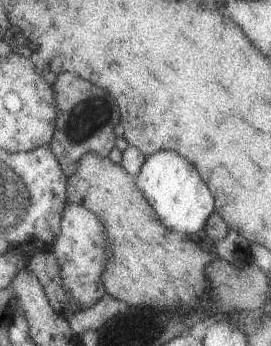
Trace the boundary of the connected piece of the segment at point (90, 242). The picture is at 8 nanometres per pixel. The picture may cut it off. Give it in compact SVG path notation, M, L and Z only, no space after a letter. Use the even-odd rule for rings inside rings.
M66 201L62 210L62 218L60 218L60 234L56 236L51 251L60 268L62 286L66 294L70 296L70 300L76 304L78 311L94 306L106 294L100 274L108 260L106 236L104 236L104 228L98 218L86 206Z

